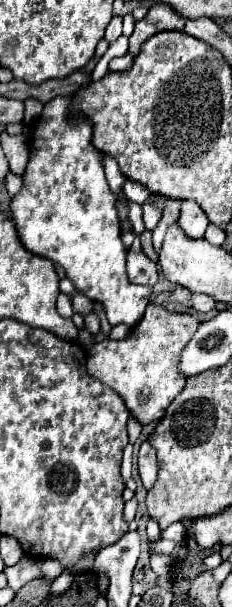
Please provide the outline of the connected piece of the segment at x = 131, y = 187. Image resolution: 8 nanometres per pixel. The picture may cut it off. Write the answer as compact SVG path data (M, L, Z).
M125 180L123 182L123 194L127 196L127 200L131 200L135 204L145 204L145 200L149 198L151 192L147 192L147 188L143 188L141 184L137 184L133 180Z

